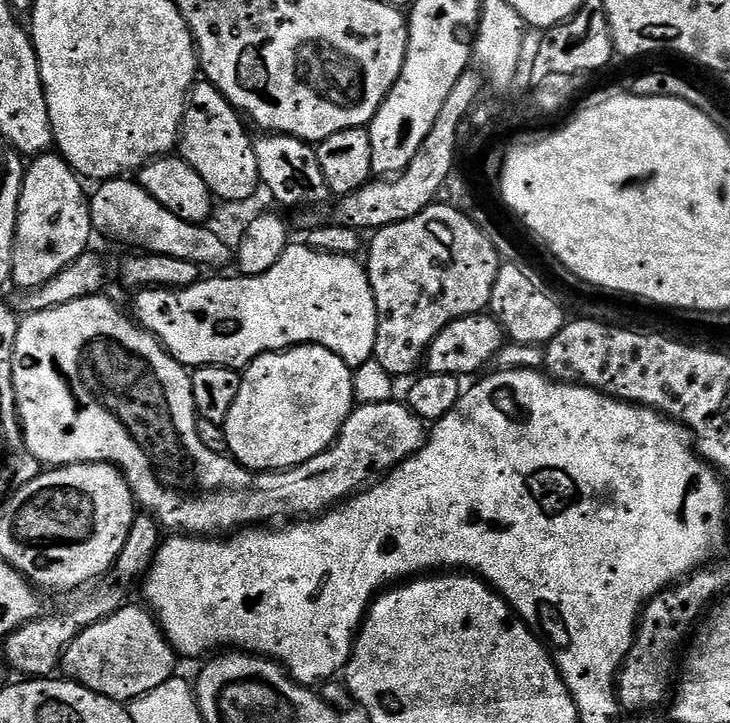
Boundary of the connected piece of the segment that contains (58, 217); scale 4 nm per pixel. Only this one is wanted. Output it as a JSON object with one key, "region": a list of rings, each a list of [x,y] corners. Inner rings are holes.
{"region":[[[41,154],[27,165],[24,181],[20,187],[18,210],[16,211],[16,237],[12,243],[11,283],[23,290],[41,288],[50,278],[54,278],[63,268],[70,266],[79,256],[89,251],[88,239],[94,236],[91,226],[89,201],[84,196],[85,185],[81,177],[59,154]]]}

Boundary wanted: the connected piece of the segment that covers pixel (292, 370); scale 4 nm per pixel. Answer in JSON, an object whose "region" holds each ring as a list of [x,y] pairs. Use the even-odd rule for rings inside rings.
{"region":[[[301,344],[283,352],[259,356],[243,369],[240,389],[222,425],[222,440],[231,459],[250,472],[283,472],[325,452],[352,413],[352,377],[353,369],[348,363],[320,344]]]}

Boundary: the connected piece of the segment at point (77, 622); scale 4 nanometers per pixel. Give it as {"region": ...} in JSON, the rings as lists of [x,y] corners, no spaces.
{"region":[[[145,512],[138,514],[136,518],[135,516],[133,517],[129,525],[127,540],[123,544],[123,548],[119,552],[110,574],[118,584],[97,583],[95,587],[88,590],[93,590],[93,592],[85,591],[83,593],[85,596],[69,612],[60,612],[57,616],[41,615],[39,618],[31,620],[28,624],[23,624],[21,628],[15,628],[3,641],[4,660],[14,671],[21,672],[19,674],[21,677],[51,677],[55,673],[52,671],[55,668],[57,671],[61,667],[64,651],[76,641],[76,637],[81,632],[86,631],[87,628],[94,626],[98,622],[102,622],[106,617],[112,616],[117,609],[125,605],[126,590],[123,586],[141,577],[141,574],[147,569],[149,562],[155,555],[162,536],[160,526],[151,515]]]}

